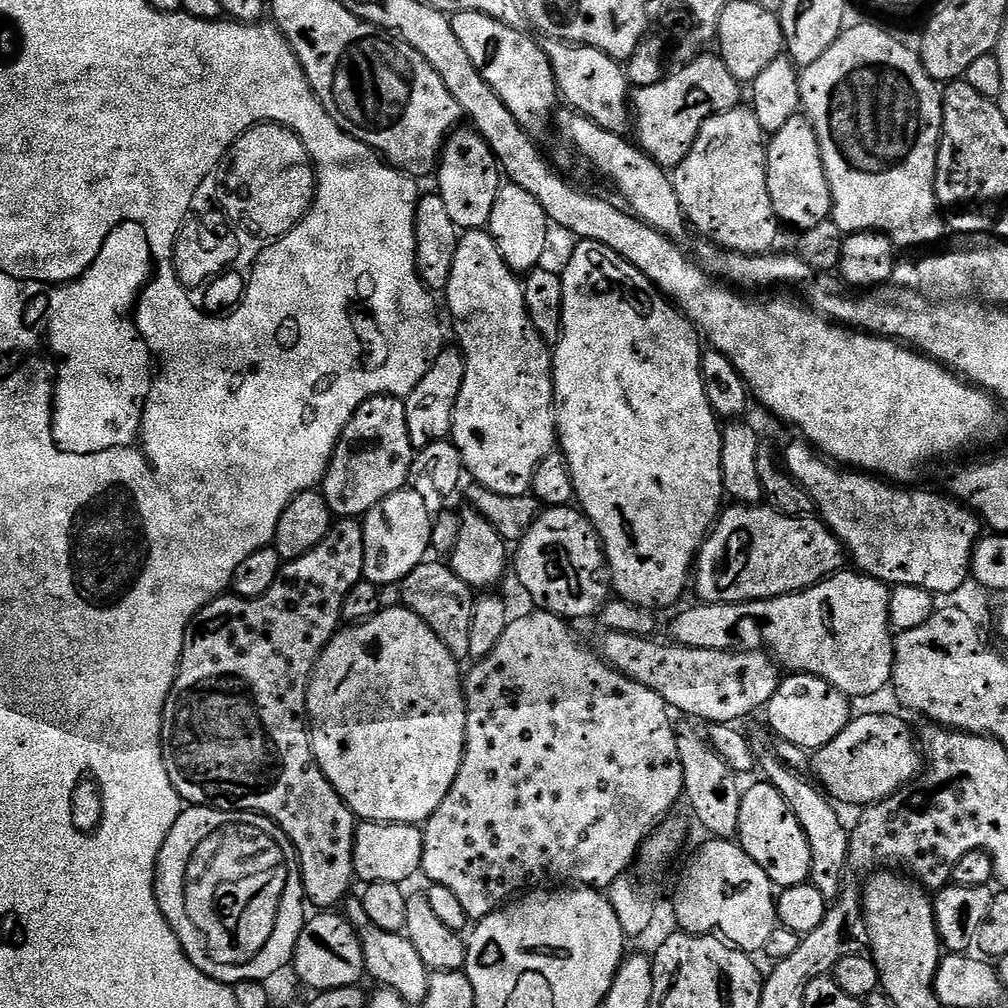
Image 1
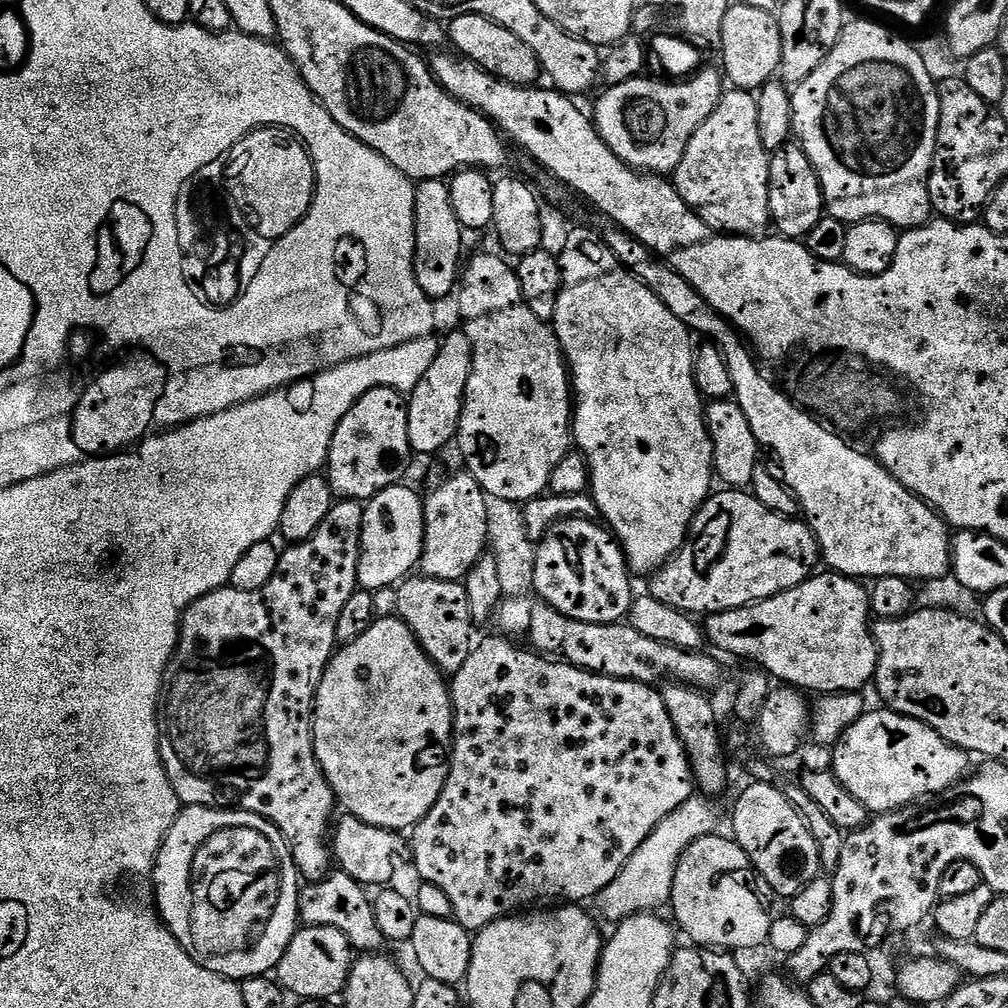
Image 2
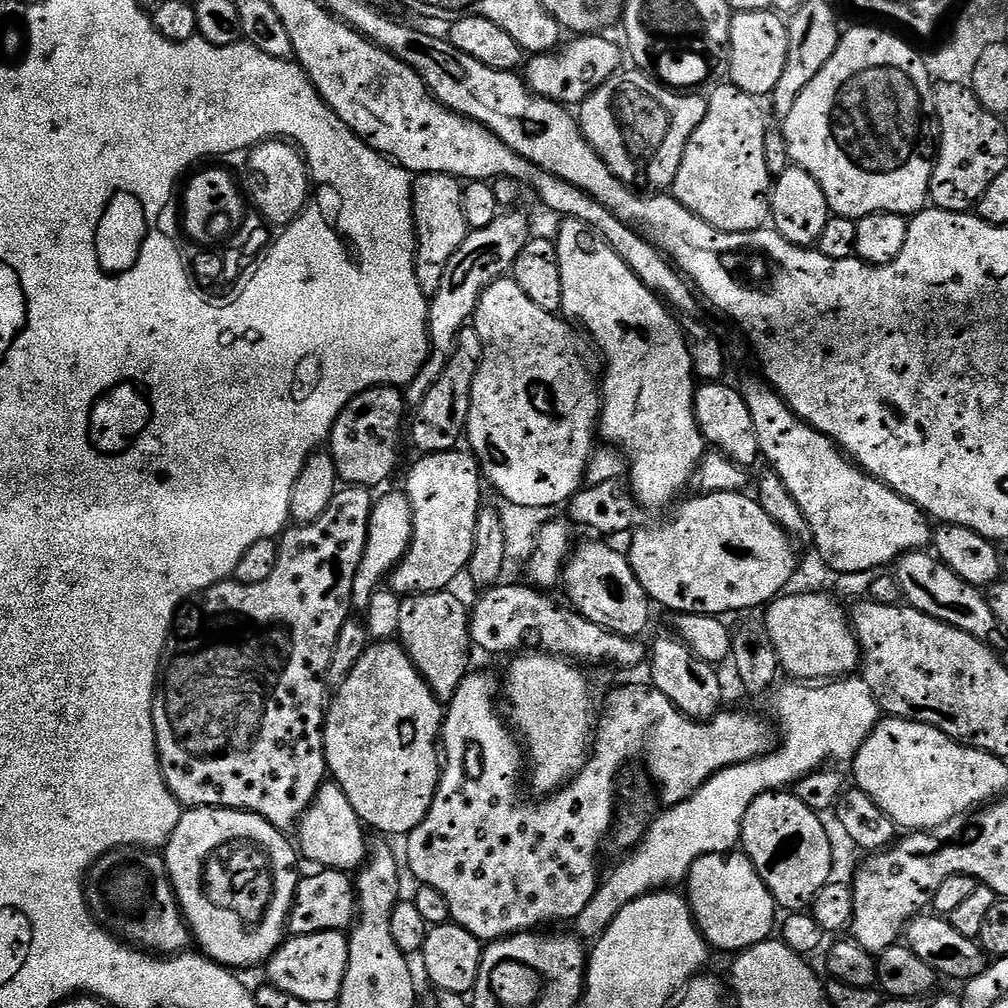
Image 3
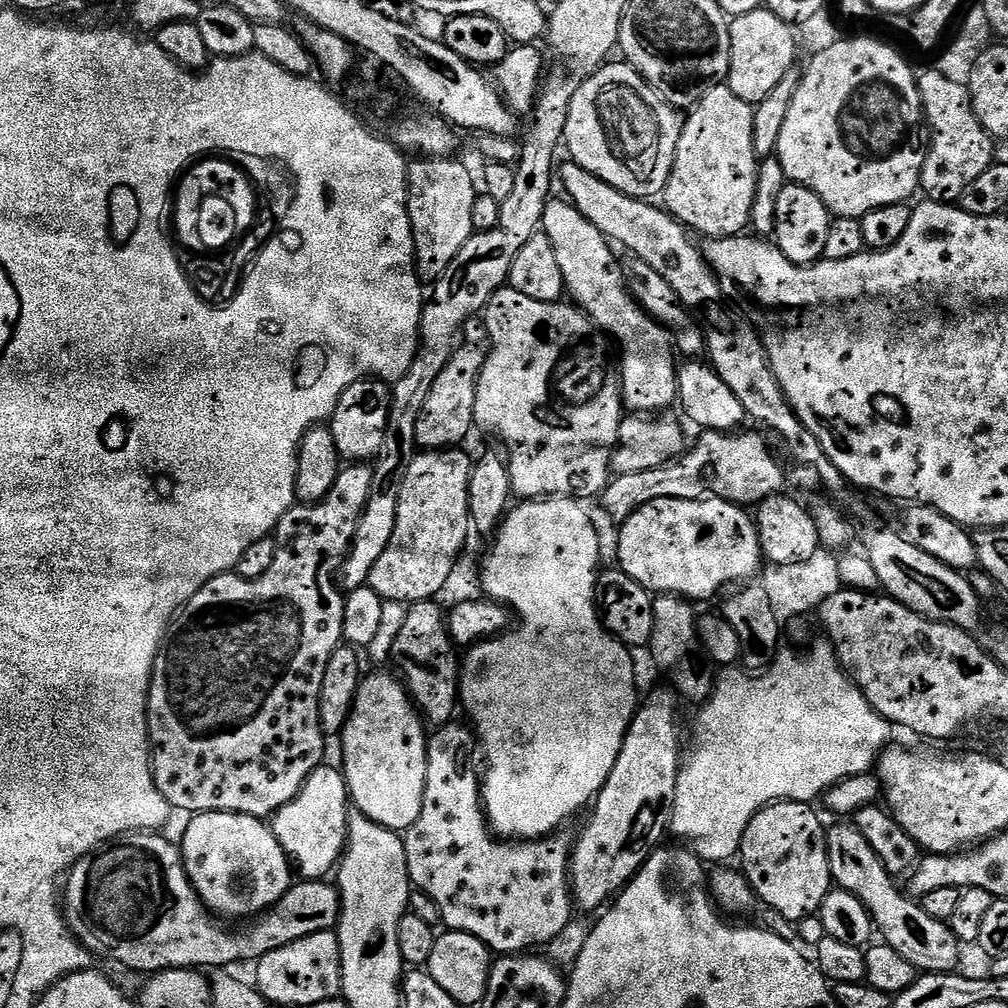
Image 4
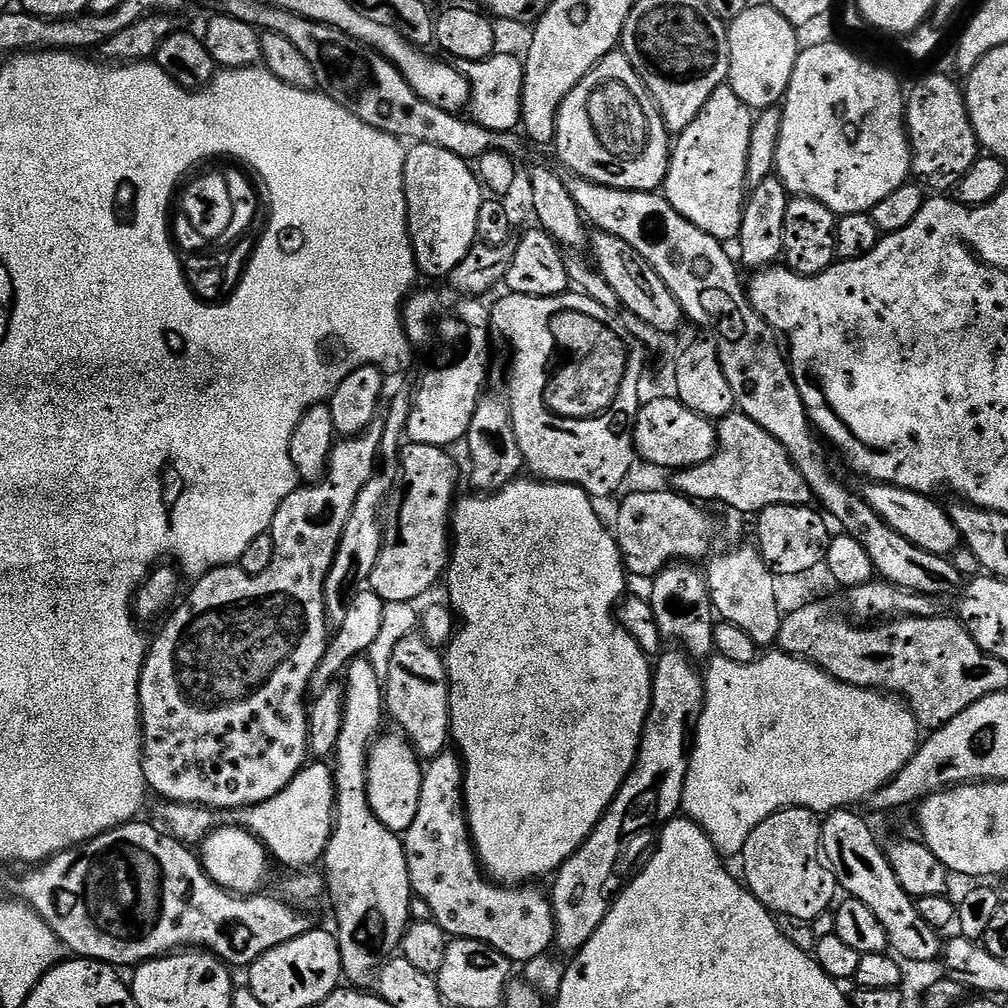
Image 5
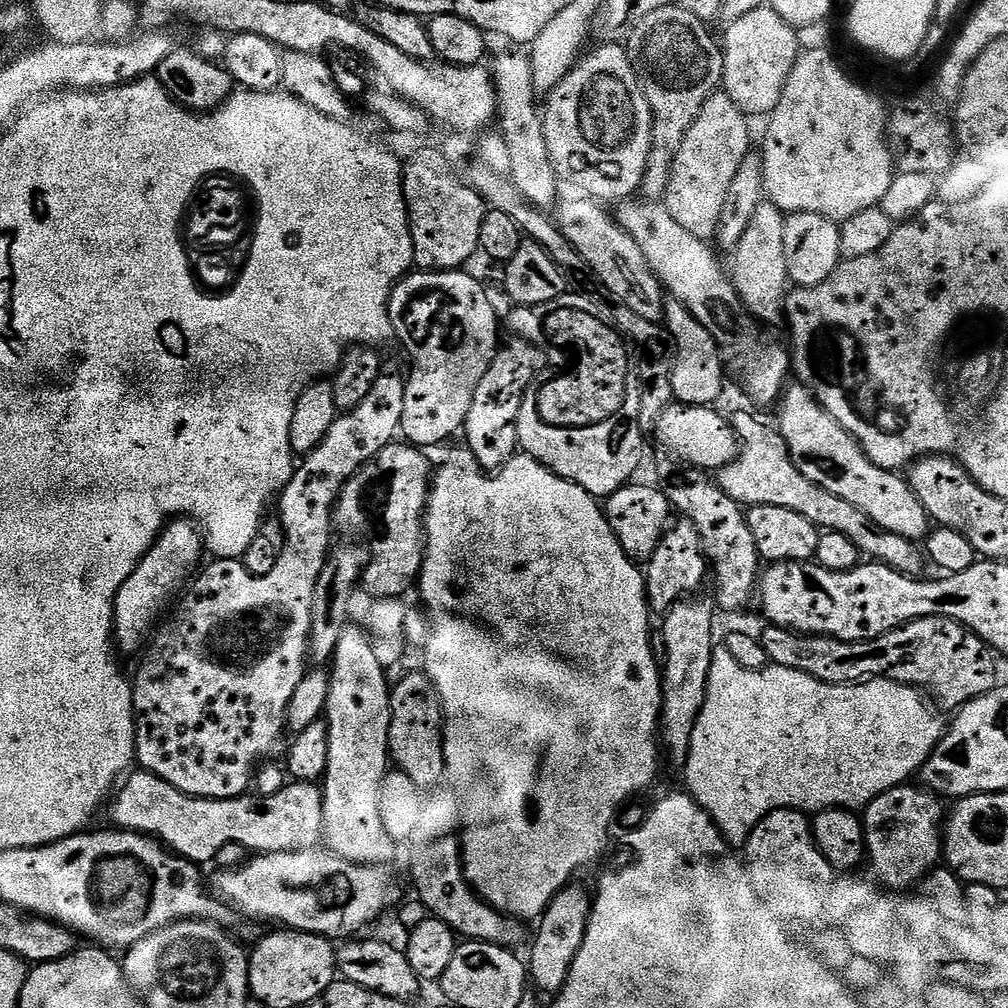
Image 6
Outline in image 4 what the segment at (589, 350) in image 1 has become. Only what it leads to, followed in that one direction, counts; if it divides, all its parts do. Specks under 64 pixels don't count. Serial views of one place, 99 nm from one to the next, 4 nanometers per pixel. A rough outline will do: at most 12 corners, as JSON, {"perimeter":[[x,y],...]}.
{"perimeter":[[567,199],[545,206],[567,295],[624,351],[625,405],[663,413],[678,363],[608,237]]}

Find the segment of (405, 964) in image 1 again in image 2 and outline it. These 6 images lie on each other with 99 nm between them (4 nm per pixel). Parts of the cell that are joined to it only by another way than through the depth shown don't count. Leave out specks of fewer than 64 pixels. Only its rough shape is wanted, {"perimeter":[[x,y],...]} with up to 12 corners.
{"perimeter":[[339,870],[300,890],[300,919],[360,954],[385,947],[369,889]]}

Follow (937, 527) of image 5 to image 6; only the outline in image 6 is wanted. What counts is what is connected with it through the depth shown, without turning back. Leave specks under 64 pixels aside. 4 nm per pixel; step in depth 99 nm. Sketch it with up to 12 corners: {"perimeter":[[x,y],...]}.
{"perimeter":[[799,382],[778,431],[810,482],[913,542],[929,514]]}

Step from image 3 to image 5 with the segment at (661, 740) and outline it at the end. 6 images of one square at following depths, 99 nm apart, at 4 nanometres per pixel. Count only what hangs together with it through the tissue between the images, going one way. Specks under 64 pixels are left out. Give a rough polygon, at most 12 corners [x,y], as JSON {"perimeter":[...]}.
{"perimeter":[[455,751],[427,761],[402,839],[449,937],[520,966],[553,947],[540,886],[480,867]]}

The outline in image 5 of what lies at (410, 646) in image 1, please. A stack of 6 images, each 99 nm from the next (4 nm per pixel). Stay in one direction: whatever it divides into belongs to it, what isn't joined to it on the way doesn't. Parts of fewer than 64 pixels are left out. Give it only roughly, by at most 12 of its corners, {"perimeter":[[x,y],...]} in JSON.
{"perimeter":[[403,735],[368,751],[368,801],[382,826],[407,832],[424,768]]}

